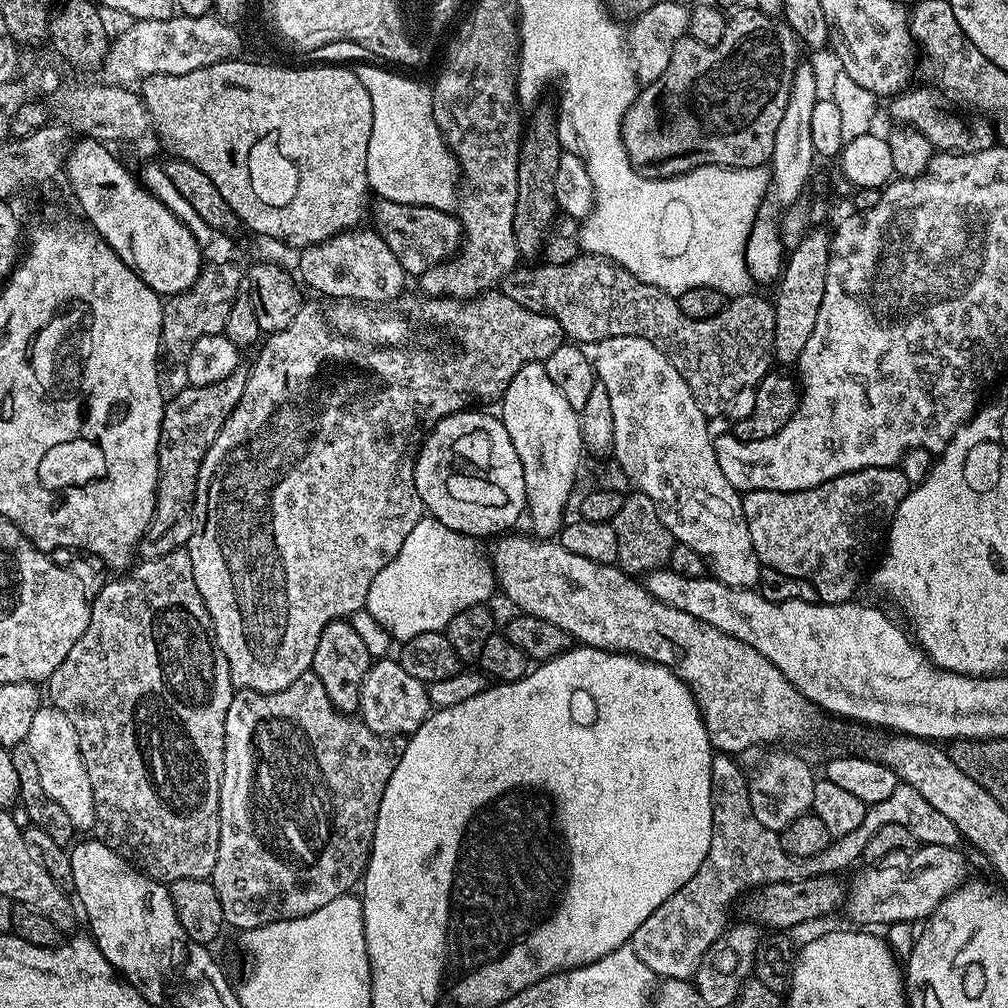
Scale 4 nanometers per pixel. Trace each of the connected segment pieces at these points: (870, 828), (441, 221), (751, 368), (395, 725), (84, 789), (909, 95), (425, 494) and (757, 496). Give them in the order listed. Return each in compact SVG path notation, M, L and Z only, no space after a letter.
M716 754L712 758L712 837L710 850L706 850L706 858L702 866L698 866L698 874L686 882L638 930L634 930L630 947L652 972L652 975L664 980L691 981L695 977L702 958L708 955L714 942L724 935L729 927L728 911L736 899L742 894L755 890L764 884L773 884L783 880L806 880L810 876L835 876L844 871L857 859L863 857L866 842L882 826L906 826L921 844L934 846L957 847L962 837L959 830L918 794L909 784L897 783L894 794L886 798L886 802L871 805L862 818L862 826L852 830L850 834L835 837L816 856L809 860L797 862L786 854L780 844L777 833L766 830L758 818L754 818L754 810L748 793L749 777L735 764L728 754Z
M377 199L371 205L370 220L376 223L373 224L375 231L379 232L386 246L390 246L402 270L412 278L418 278L435 264L443 264L446 254L455 253L462 244L462 232L452 212Z
M581 254L574 258L574 262L566 262L565 264L549 264L541 263L541 268L532 268L536 266L517 266L508 272L503 280L500 281L499 291L505 292L510 298L514 298L514 302L518 302L518 306L526 306L535 312L545 312L548 316L554 316L560 324L565 337L569 341L579 342L584 346L595 346L600 341L610 338L611 336L641 336L650 342L654 342L654 346L658 346L658 350L662 350L662 354L666 354L666 358L670 358L670 362L674 362L674 366L678 370L678 374L682 374L682 378L686 378L686 386L690 386L690 394L694 394L696 405L704 411L705 416L715 418L716 415L723 413L728 403L732 401L734 396L740 390L746 387L755 388L765 376L768 375L774 364L772 351L774 350L774 304L771 299L763 300L757 294L749 294L747 296L738 296L729 299L725 303L724 308L718 314L714 314L714 318L706 318L705 320L695 320L694 318L686 318L686 314L682 314L682 310L676 305L676 297L669 296L667 292L658 290L658 286L650 286L646 282L642 282L638 278L634 278L634 274L630 274L630 270L626 270L620 264L616 264L613 260L605 260L603 256L593 256L591 254Z
M377 659L369 668L366 678L362 678L358 716L366 727L374 730L374 734L407 738L419 730L429 715L430 705L426 685L418 678L414 678L414 674L406 674L399 659Z
M41 706L38 714L34 714L34 722L30 722L30 734L26 742L34 754L34 763L38 765L45 797L52 801L59 815L70 818L73 829L95 829L94 790L90 786L90 774L86 774L80 739L70 718L66 718L62 710Z
M935 87L914 88L891 97L889 104L892 105L889 106L888 112L897 120L897 125L910 126L914 131L921 132L932 144L933 149L941 152L977 152L993 147L993 129L983 119L967 120L966 117L959 116L951 108L953 105L949 97L941 94Z
M465 410L456 412L452 416L442 418L442 422L438 422L432 427L431 432L424 440L424 444L420 447L420 452L416 455L416 485L418 486L418 494L422 498L427 515L443 525L448 526L450 530L461 532L462 535L471 536L473 538L481 538L480 536L492 536L504 534L509 531L511 524L516 524L526 512L526 478L522 474L522 462L518 458L518 450L514 450L514 442L510 442L510 434L506 434L506 426L499 415L488 412L476 412L480 410Z
M903 467L894 468L863 468L857 472L847 472L841 476L830 478L813 488L798 490L797 492L779 492L778 490L754 490L753 492L743 493L744 517L746 526L750 530L750 542L758 554L761 565L774 570L782 570L782 574L791 574L793 578L802 578L814 586L817 601L821 604L847 604L853 599L856 587L860 584L860 571L864 568L864 559L868 556L868 551L876 544L876 539L885 535L886 529L892 522L892 516L898 510L898 506L908 497L910 483L908 476L903 472Z

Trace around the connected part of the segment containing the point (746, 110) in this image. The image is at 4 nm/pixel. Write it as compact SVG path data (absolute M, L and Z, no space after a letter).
M749 6L745 12L738 13L733 20L731 17L725 23L722 42L718 42L718 46L707 48L689 35L676 43L674 54L670 54L670 66L662 70L662 78L653 84L643 85L622 118L622 142L638 174L665 180L707 164L723 168L758 168L771 161L774 134L778 134L786 102L790 102L793 69L790 64L788 68L784 59L787 56L792 62L801 59L801 49L792 48L792 29L783 22L776 22L765 12Z

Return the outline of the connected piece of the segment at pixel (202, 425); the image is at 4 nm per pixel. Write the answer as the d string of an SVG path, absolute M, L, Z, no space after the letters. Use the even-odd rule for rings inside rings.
M241 366L234 374L226 374L222 382L197 388L184 386L173 400L171 397L165 403L158 446L156 505L138 549L143 559L162 558L162 554L170 554L187 545L196 525L196 487L206 450L210 450L214 438L218 438L234 406L238 406L247 381L248 368Z

